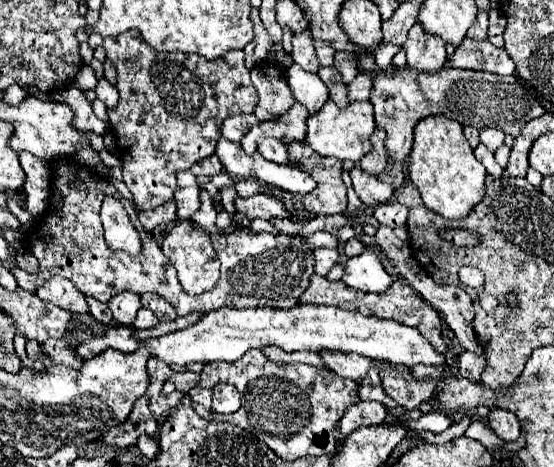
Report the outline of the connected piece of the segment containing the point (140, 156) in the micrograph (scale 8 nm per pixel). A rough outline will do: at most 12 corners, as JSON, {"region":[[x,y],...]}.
{"region":[[105,37],[109,111],[139,211],[259,97],[245,53],[205,61]]}

